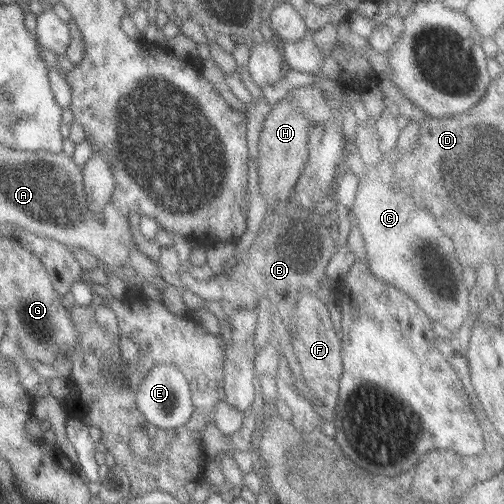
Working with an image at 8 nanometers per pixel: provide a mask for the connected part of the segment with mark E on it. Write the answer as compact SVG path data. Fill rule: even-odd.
M157 364L148 371L143 380L131 392L136 410L144 420L161 429L163 432L183 427L187 418L191 415L191 398L189 386L177 367L167 364Z

